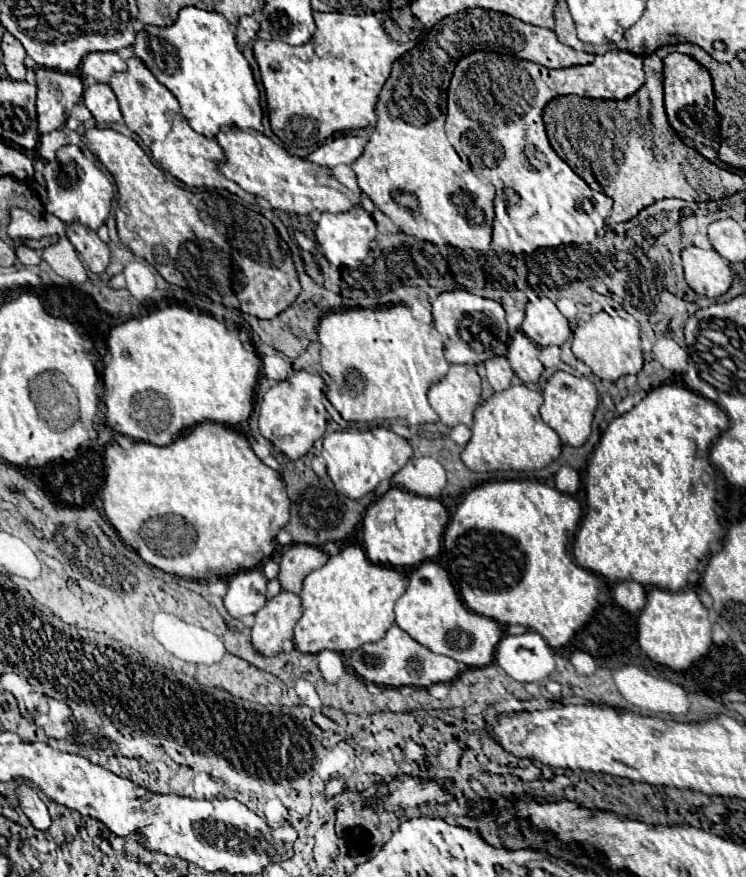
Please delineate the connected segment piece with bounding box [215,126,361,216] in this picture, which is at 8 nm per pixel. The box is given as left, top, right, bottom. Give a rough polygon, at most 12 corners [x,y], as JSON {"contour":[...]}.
{"contour":[[223,128],[223,176],[275,210],[345,212],[361,196],[257,130]]}

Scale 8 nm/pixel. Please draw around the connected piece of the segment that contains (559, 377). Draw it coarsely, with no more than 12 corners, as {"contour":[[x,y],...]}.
{"contour":[[555,372],[541,418],[563,444],[591,434],[597,390],[587,378]]}

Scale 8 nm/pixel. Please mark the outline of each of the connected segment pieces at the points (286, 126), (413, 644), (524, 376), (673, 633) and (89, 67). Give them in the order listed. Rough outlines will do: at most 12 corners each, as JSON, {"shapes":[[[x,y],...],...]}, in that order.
{"shapes":[[[313,12],[307,44],[253,44],[285,144],[373,128],[393,62],[375,14]],[[399,626],[351,654],[351,668],[379,686],[429,688],[461,666]],[[523,332],[507,346],[507,360],[525,384],[537,382],[539,348]],[[653,588],[637,642],[655,662],[685,670],[711,646],[695,590]],[[93,52],[81,72],[107,84],[111,74],[127,70],[115,52]]]}

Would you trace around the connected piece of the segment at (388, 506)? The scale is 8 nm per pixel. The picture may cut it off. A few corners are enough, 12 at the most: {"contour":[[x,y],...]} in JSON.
{"contour":[[391,488],[369,506],[371,562],[403,568],[441,550],[437,498]]}

